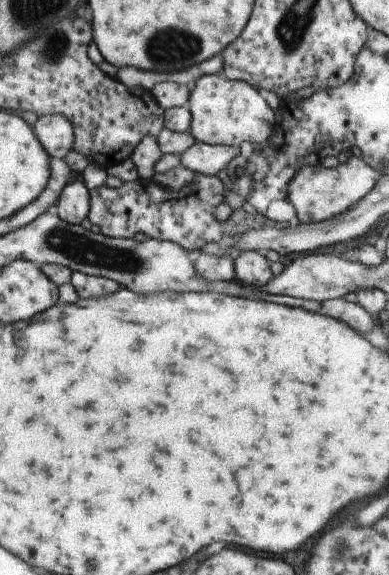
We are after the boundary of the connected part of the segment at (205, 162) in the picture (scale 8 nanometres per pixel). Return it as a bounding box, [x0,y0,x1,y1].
[180,141,238,176]

